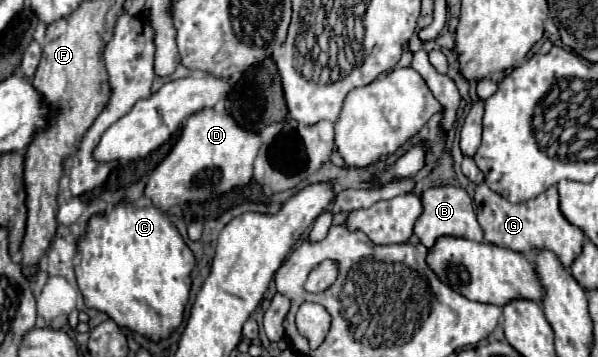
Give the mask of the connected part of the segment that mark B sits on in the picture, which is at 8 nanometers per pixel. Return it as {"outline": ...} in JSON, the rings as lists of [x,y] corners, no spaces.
{"outline":[[[440,185],[440,187],[430,187],[422,193],[422,215],[416,219],[414,225],[414,235],[422,241],[424,247],[432,247],[432,243],[442,237],[442,235],[454,235],[454,237],[464,237],[472,241],[482,241],[482,229],[478,225],[472,199],[462,187],[452,187],[452,185]]]}

